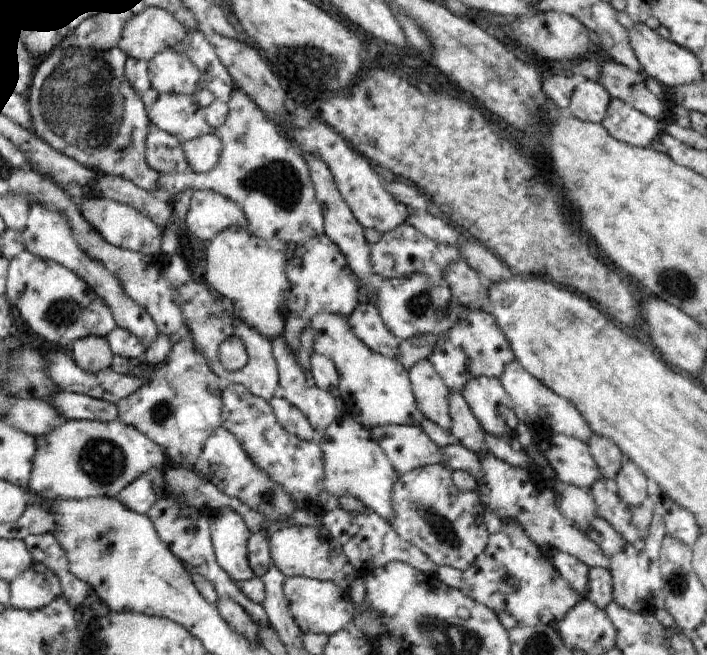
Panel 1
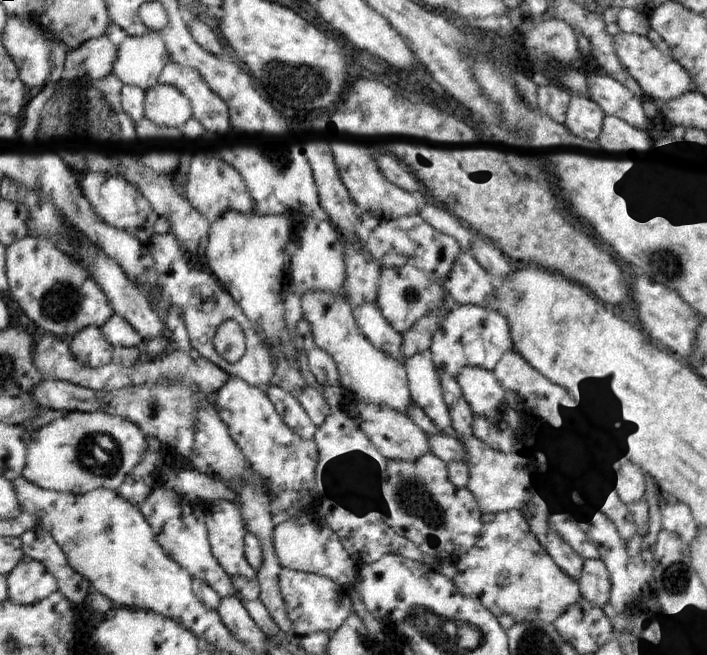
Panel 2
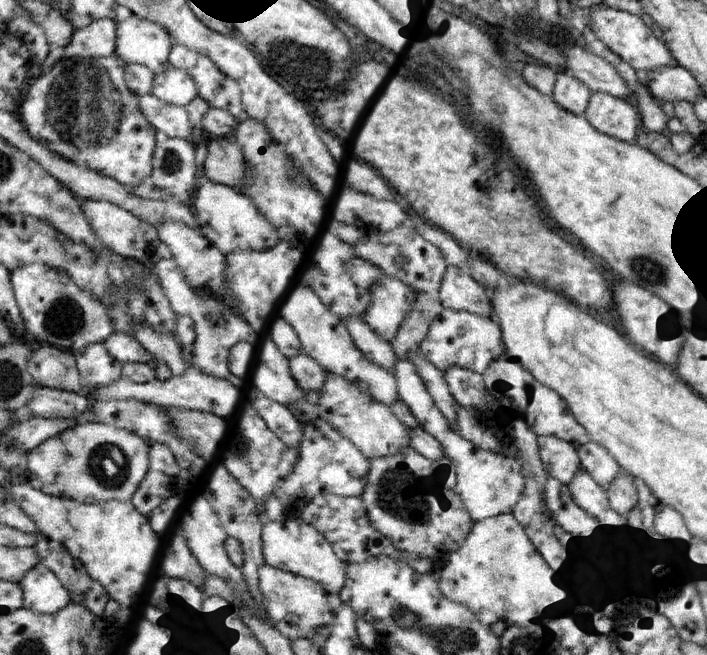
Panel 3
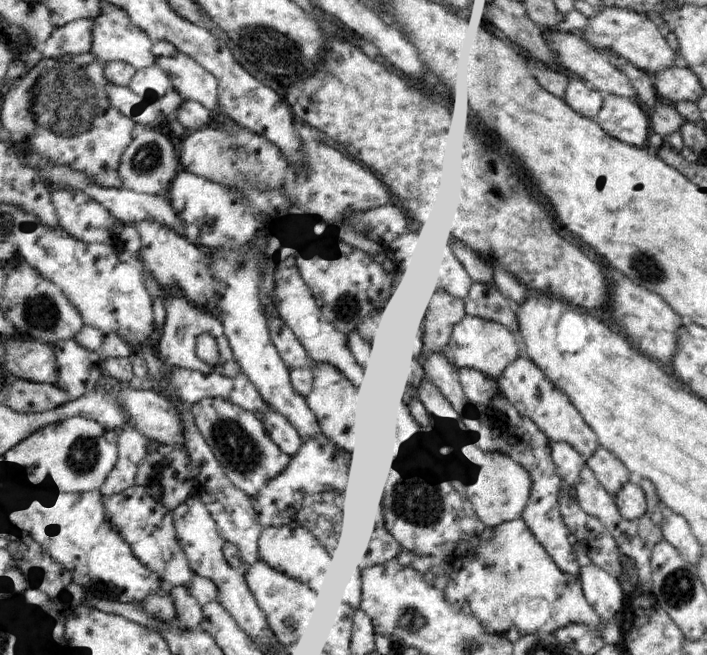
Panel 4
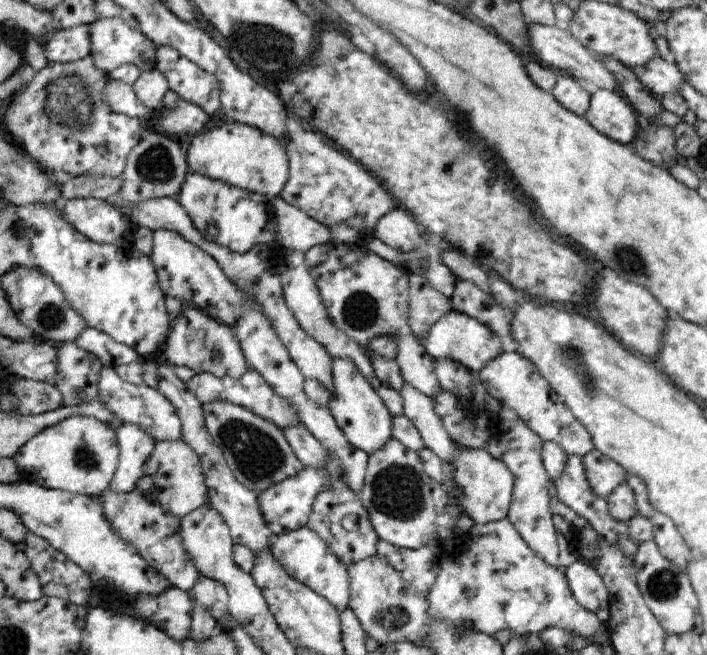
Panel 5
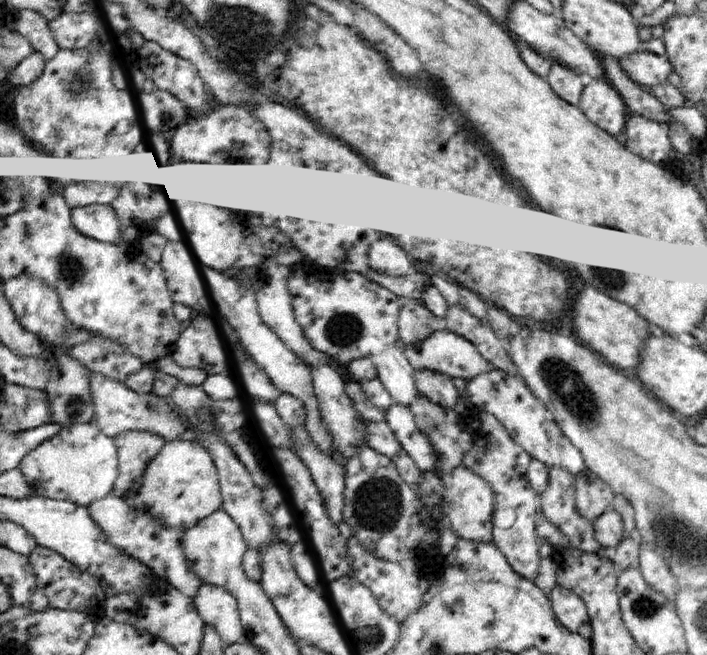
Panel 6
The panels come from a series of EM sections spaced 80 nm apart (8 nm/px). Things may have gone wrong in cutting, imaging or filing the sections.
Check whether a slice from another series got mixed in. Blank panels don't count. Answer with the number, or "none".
none

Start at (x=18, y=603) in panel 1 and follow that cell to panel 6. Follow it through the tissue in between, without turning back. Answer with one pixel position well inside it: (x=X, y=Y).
(x=14, y=570)

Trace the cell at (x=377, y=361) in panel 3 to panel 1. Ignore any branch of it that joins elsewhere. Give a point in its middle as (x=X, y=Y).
(x=365, y=321)

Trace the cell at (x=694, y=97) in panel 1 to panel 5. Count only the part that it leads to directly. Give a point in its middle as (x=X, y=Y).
(x=659, y=78)

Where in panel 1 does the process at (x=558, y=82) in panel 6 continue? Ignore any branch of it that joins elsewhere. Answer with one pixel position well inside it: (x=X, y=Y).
(x=590, y=103)

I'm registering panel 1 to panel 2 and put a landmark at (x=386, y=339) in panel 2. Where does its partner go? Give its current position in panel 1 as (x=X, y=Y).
(x=386, y=347)

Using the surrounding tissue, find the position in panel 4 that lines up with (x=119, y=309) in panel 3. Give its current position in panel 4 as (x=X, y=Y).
(x=95, y=301)

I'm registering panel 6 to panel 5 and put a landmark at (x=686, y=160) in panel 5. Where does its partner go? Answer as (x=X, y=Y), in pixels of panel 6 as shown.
(x=683, y=151)

